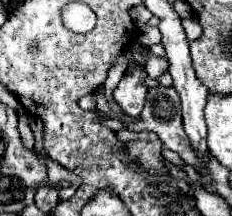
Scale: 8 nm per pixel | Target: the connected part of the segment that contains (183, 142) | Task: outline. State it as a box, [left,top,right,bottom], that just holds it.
[129,85,201,167]

